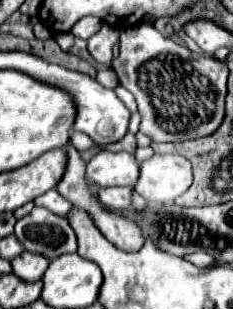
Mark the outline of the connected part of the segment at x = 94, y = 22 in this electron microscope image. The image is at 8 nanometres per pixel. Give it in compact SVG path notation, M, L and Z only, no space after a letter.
M82 17L74 27L72 27L72 33L74 37L80 37L80 39L90 39L94 33L98 33L102 29L102 19L98 17Z

